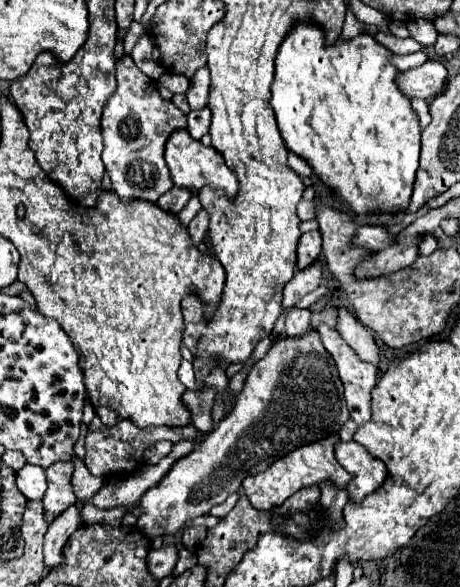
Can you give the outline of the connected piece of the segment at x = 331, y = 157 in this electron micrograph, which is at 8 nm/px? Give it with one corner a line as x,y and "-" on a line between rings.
298,22
276,56
270,104
276,112
284,146
306,160
314,174
334,192
334,198
354,214
396,214
406,210
418,170
420,126
410,98
402,96
394,84
398,70
390,64
390,56
392,52
368,34
326,46
322,28
310,22

